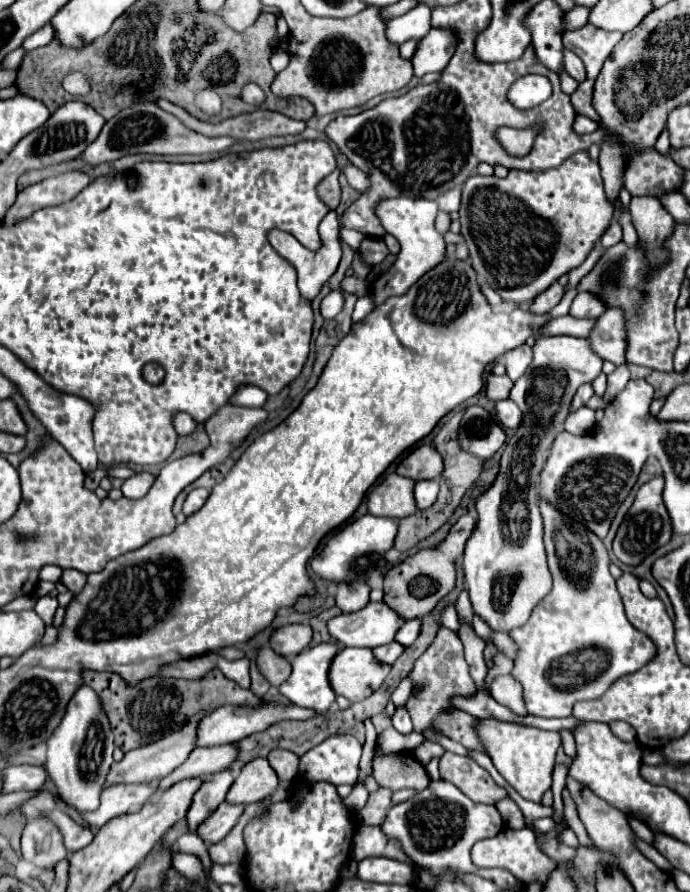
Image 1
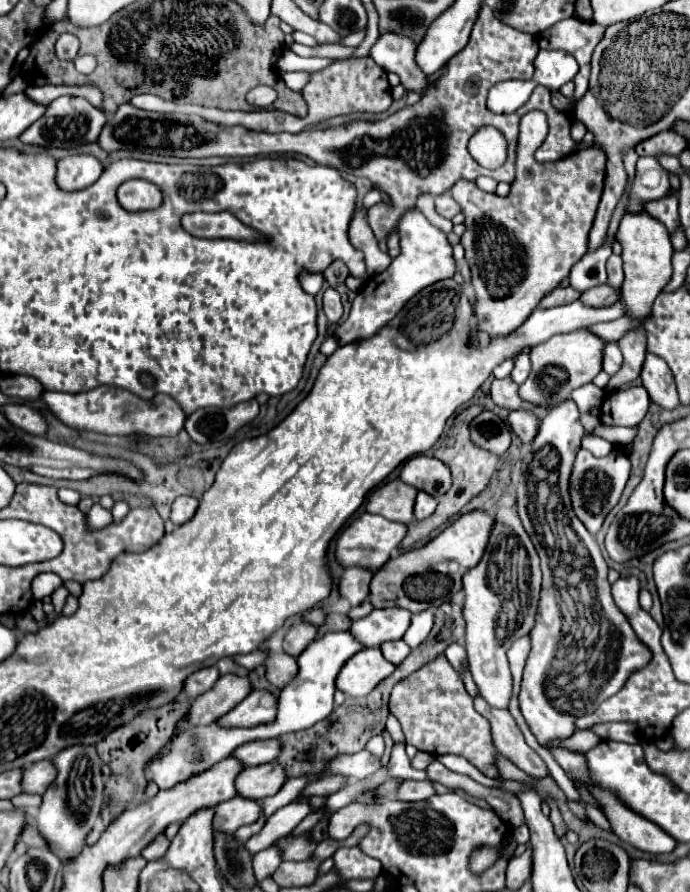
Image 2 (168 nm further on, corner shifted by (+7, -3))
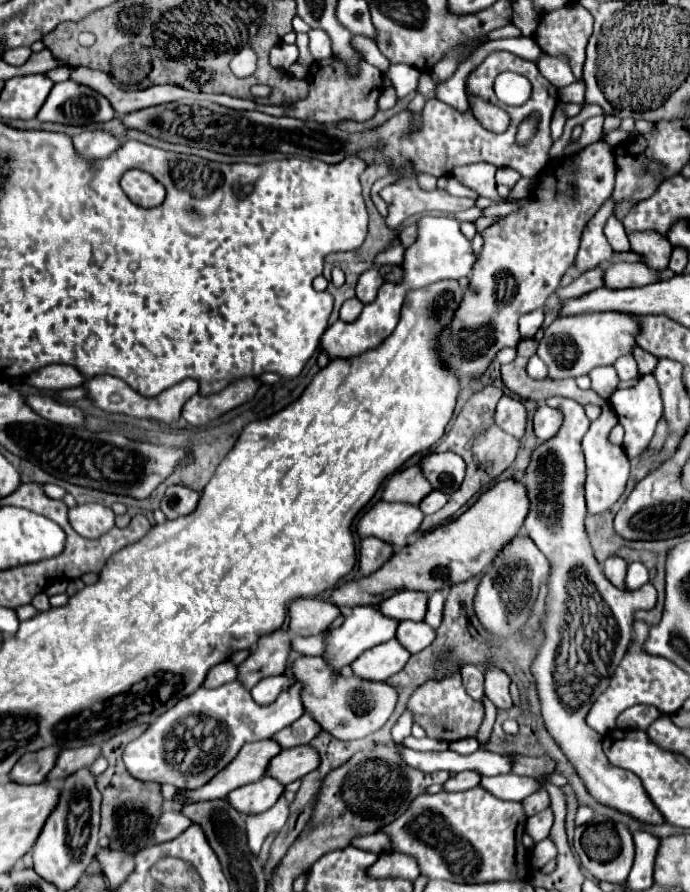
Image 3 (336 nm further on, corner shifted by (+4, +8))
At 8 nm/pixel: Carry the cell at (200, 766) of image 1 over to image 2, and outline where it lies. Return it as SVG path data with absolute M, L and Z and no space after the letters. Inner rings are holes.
M268 739L268 741L254 741L254 743L244 743L234 751L234 757L240 759L246 767L252 765L262 765L262 763L272 763L278 759L282 751L282 743L278 739Z

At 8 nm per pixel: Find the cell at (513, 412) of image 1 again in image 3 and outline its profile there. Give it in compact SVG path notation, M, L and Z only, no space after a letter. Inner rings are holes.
M539 404L533 414L533 430L539 440L547 440L547 436L553 436L555 430L559 430L559 412L549 408L547 404Z

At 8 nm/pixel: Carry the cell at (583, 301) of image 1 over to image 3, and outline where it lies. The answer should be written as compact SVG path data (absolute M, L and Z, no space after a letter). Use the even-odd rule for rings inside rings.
M613 262L605 268L603 274L603 284L607 288L633 288L633 286L645 286L663 278L671 278L673 272L665 270L665 272L651 272L647 270L645 264L627 264L627 262Z

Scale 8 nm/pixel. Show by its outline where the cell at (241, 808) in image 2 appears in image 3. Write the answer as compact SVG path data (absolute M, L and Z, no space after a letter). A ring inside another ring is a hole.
M263 776L257 782L251 782L233 790L227 796L227 800L241 814L259 814L271 808L271 804L275 804L281 792L283 792L283 786L277 780Z

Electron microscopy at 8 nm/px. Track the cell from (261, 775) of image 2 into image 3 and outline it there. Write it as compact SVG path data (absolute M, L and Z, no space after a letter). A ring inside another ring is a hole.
M297 746L297 748L281 750L275 758L271 758L265 776L275 778L283 786L287 786L289 782L303 778L317 766L319 766L317 750L313 750L311 746Z

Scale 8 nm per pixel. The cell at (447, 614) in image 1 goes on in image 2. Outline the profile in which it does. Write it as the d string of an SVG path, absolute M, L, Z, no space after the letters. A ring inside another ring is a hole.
M450 645L446 649L446 659L450 661L450 665L456 669L460 679L464 681L464 671L466 671L466 651L464 651L464 647L462 645Z

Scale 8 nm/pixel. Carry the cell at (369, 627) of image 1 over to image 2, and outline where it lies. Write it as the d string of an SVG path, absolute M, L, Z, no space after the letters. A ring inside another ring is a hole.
M402 607L374 609L368 617L352 621L350 633L366 647L380 647L384 641L402 639L404 631L410 627L410 619L412 613Z

